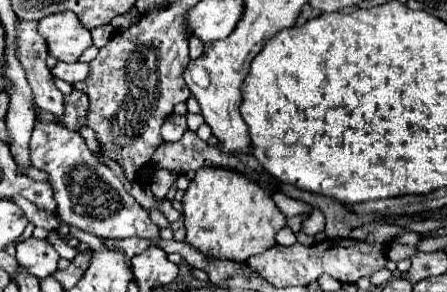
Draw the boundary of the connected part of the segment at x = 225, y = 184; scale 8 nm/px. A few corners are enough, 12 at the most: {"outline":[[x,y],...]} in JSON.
{"outline":[[197,172],[185,242],[245,264],[277,244],[283,212],[257,182]]}

